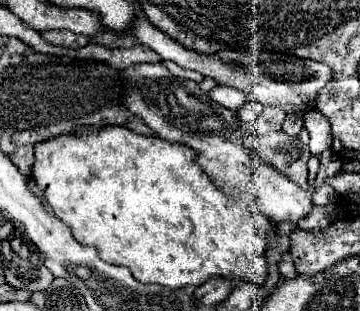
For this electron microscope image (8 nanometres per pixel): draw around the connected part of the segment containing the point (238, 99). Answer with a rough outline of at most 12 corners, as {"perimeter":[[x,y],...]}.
{"perimeter":[[220,86],[208,96],[216,104],[238,112],[252,96]]}

